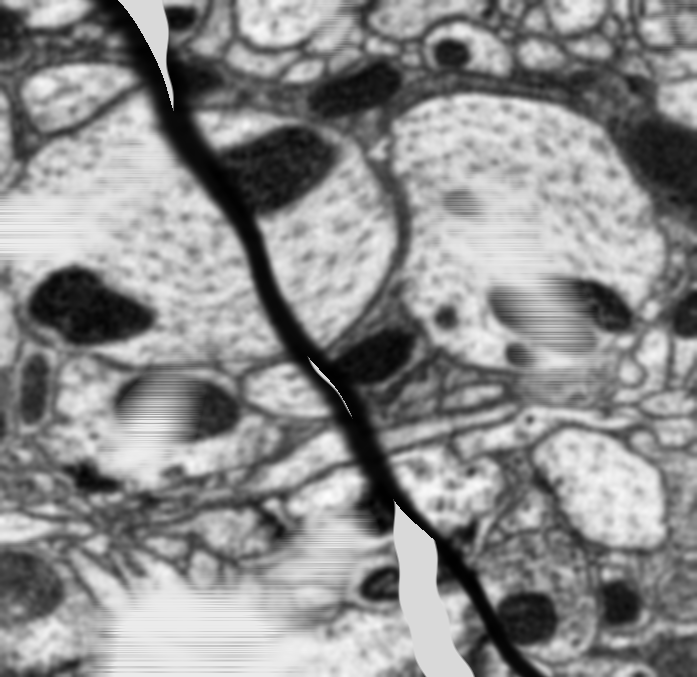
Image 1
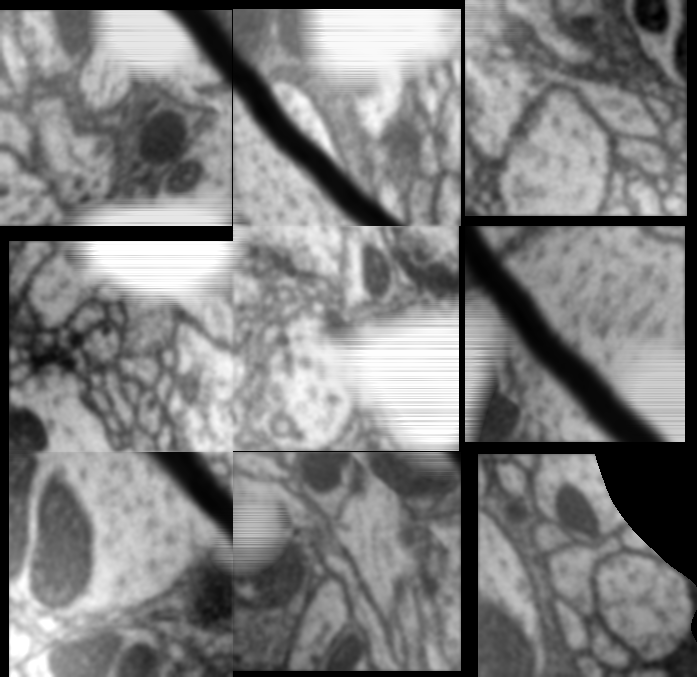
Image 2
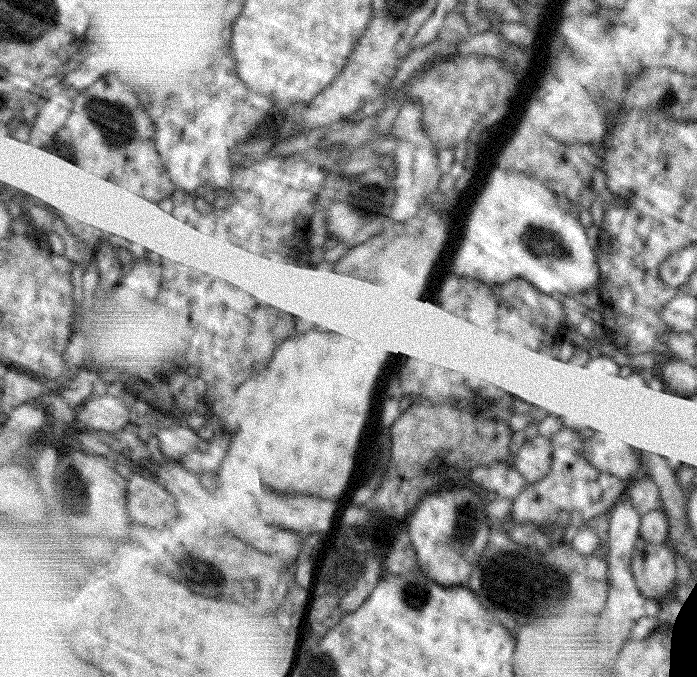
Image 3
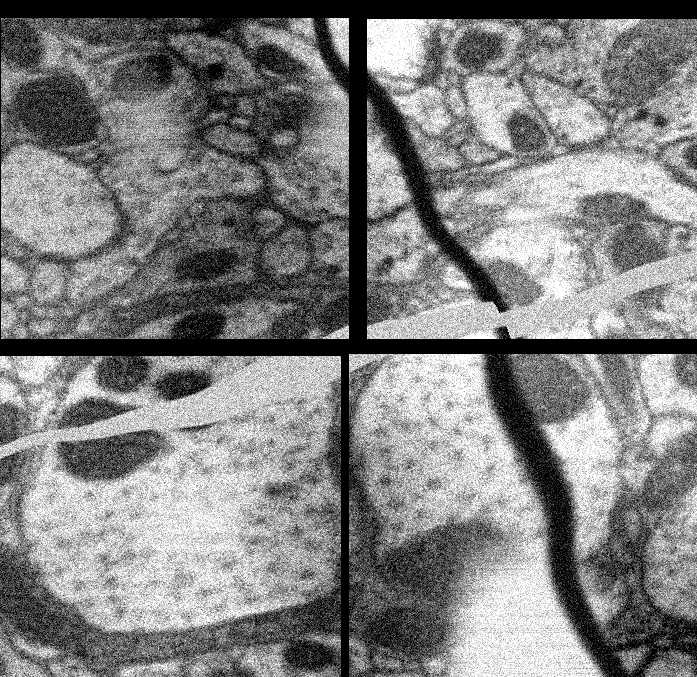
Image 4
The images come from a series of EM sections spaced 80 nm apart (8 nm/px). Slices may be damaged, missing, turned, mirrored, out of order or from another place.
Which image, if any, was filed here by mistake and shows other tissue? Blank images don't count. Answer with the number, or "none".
3

